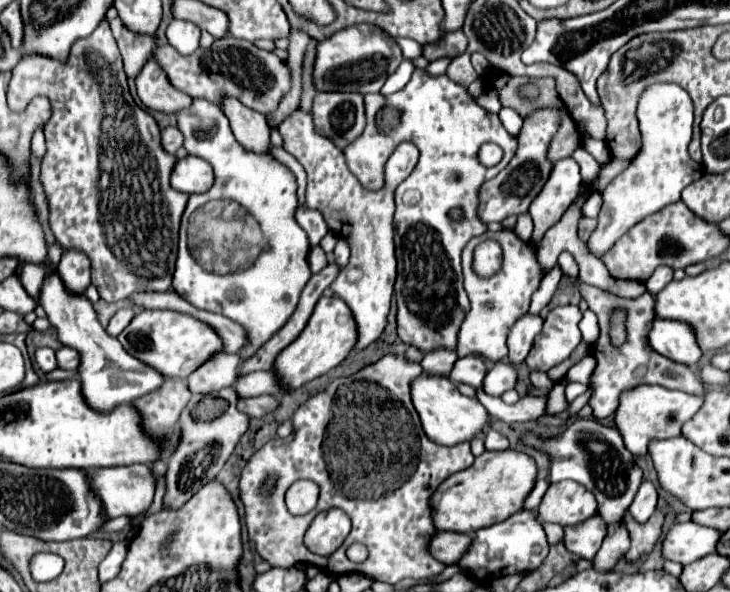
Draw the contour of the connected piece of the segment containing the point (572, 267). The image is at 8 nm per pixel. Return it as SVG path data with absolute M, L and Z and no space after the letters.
M564 251L564 253L560 255L558 263L560 263L560 267L562 267L562 271L564 271L566 275L568 275L568 273L570 273L570 277L572 277L572 275L578 275L578 265L576 265L574 257L572 257L568 251Z

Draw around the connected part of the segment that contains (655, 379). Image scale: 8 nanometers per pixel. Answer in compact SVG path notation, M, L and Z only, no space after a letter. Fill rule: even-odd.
M576 281L576 285L580 289L580 295L584 295L584 299L588 301L588 307L596 313L598 325L600 325L600 337L590 347L590 355L596 359L596 369L588 383L588 389L592 391L588 405L592 407L596 419L614 415L618 409L618 403L620 403L620 395L638 385L662 385L666 389L680 389L686 393L704 393L702 383L696 379L696 375L690 367L674 363L674 361L654 353L654 349L650 349L648 333L650 333L650 325L656 317L654 317L654 297L648 291L644 295L640 295L638 299L624 299L624 297L618 297L604 289L598 289L598 287L582 285L580 281ZM614 307L624 307L628 313L628 321L626 321L628 341L620 349L614 349L608 341L608 315L610 315L610 309L614 309Z

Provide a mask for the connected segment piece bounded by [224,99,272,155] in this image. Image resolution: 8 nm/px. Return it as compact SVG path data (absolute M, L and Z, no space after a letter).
M234 99L226 101L224 113L230 121L230 127L238 143L242 143L246 149L254 153L270 153L270 129L260 113L248 109L246 105Z

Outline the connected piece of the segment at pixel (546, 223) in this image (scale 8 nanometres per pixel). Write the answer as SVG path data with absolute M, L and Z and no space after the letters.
M572 157L554 163L554 173L546 181L544 189L530 205L530 215L534 219L534 235L530 245L538 247L542 235L562 217L562 213L576 199L582 185L580 167Z

